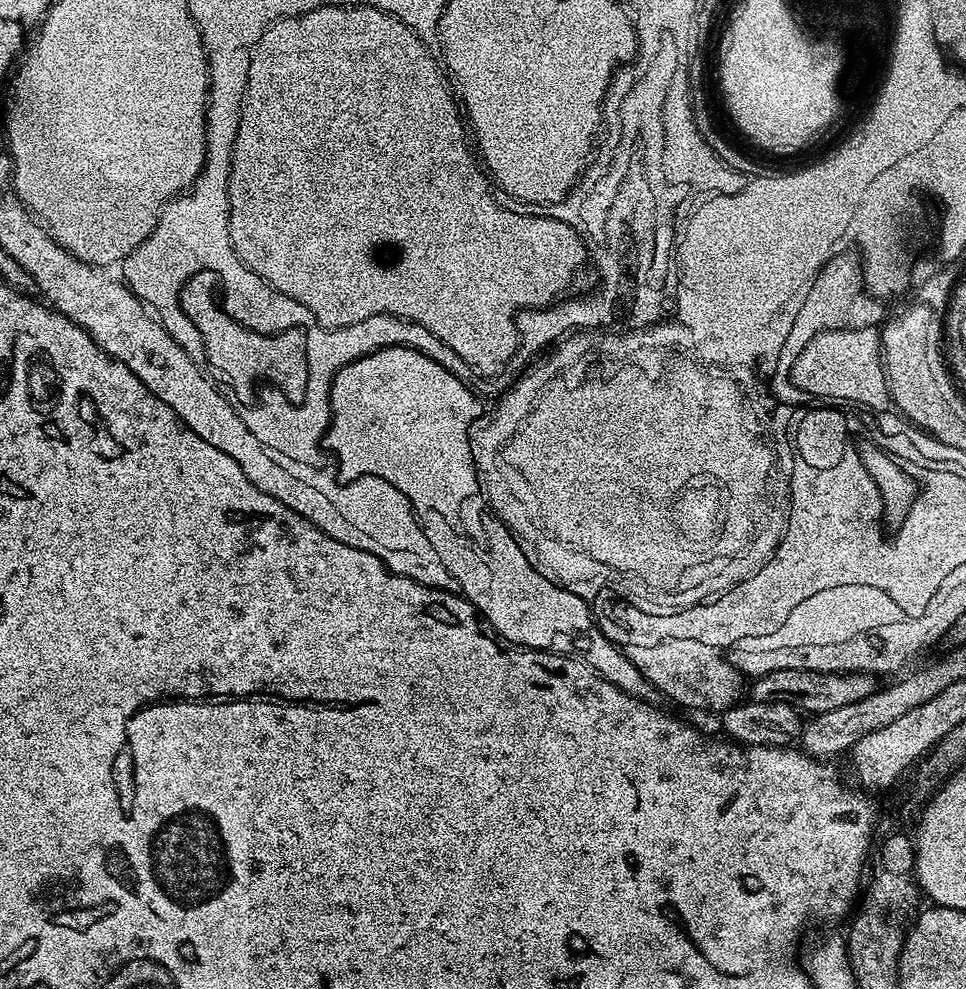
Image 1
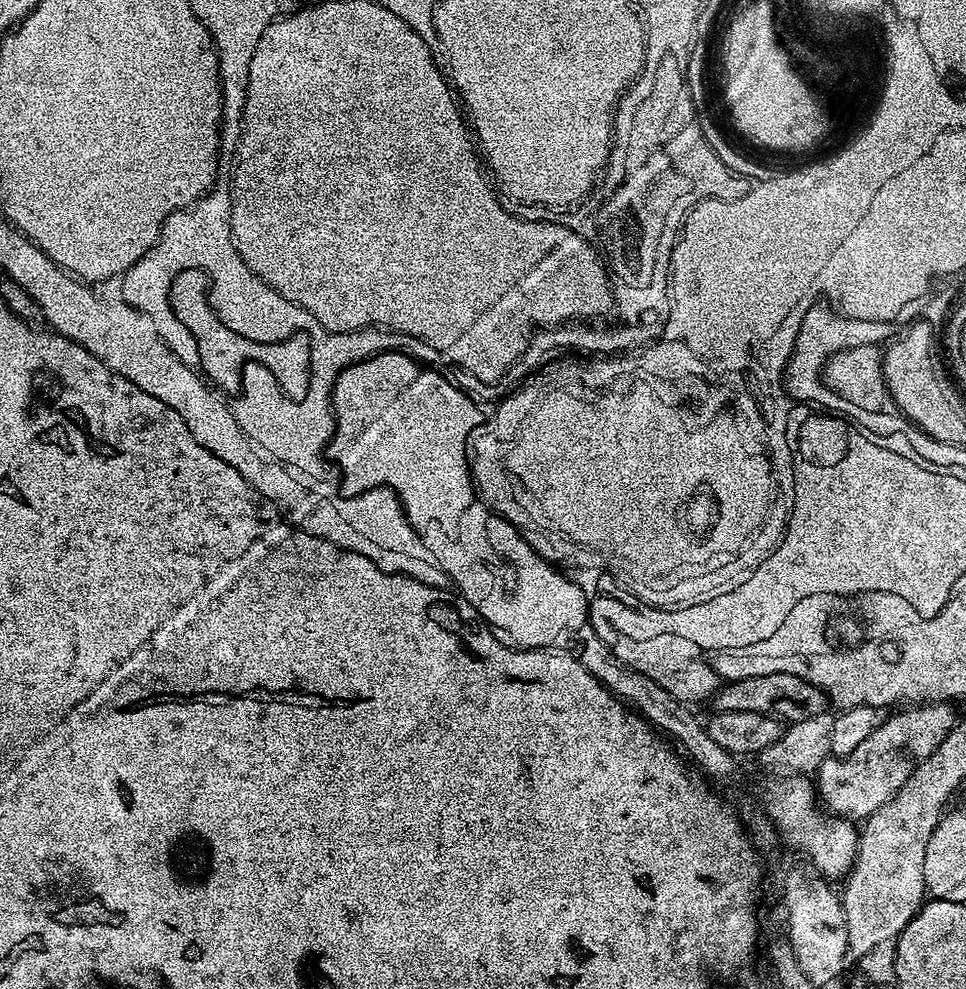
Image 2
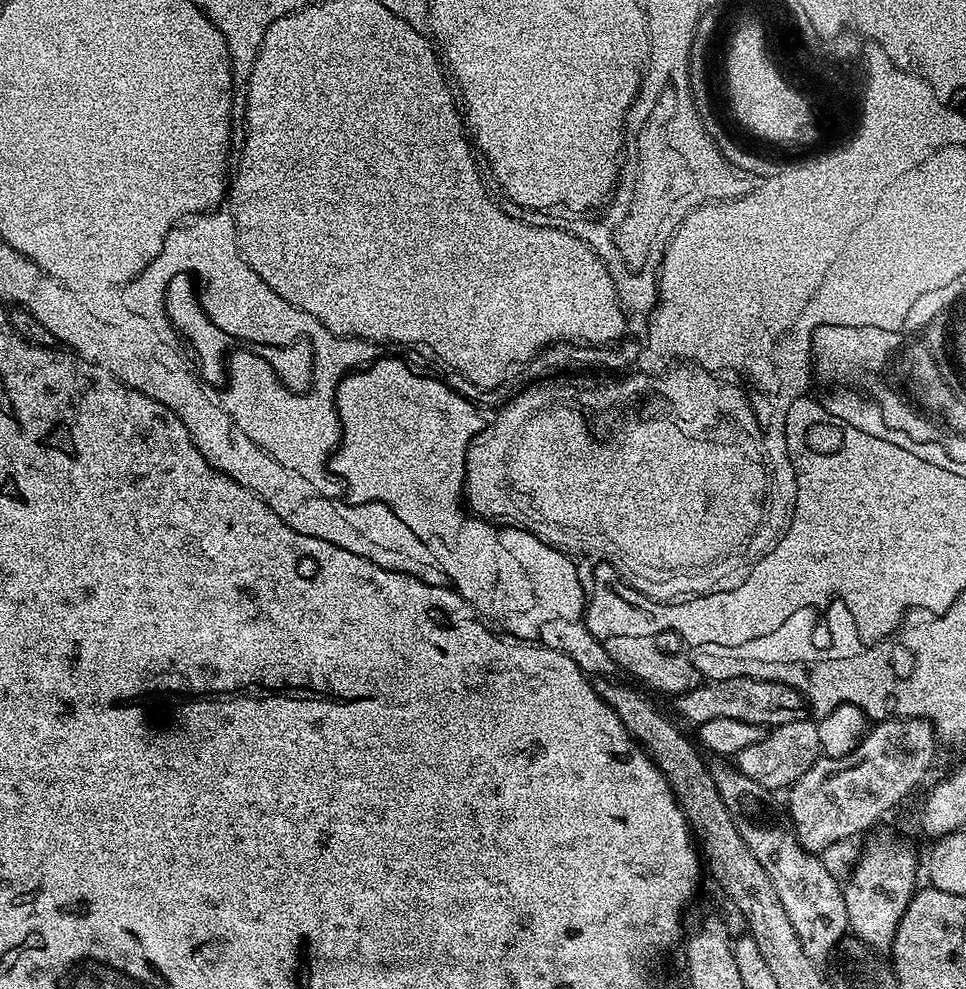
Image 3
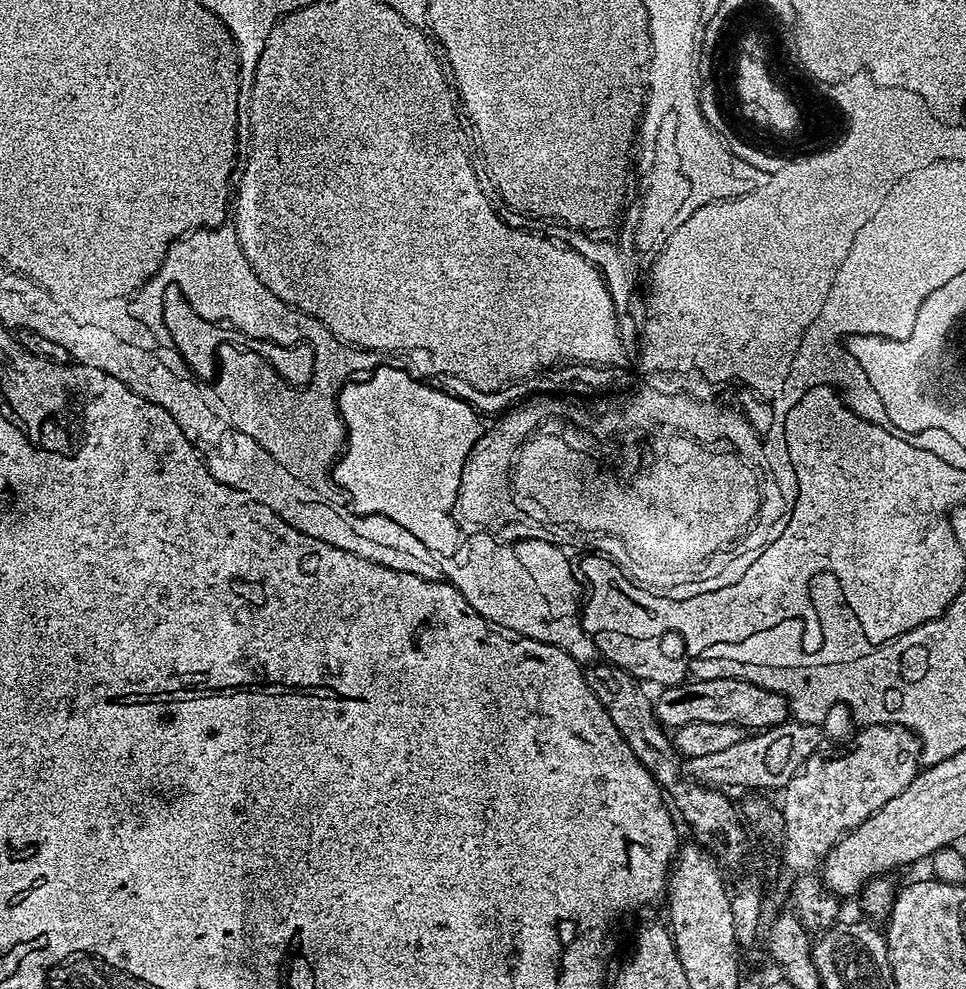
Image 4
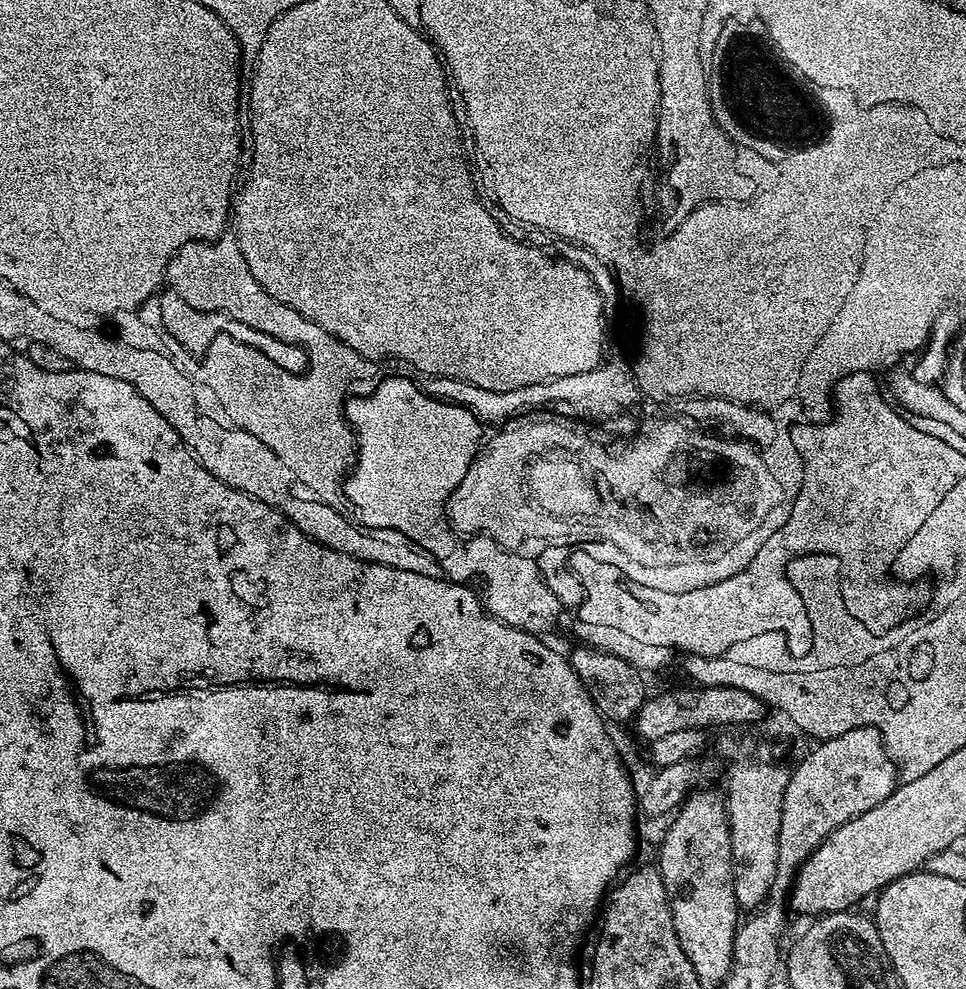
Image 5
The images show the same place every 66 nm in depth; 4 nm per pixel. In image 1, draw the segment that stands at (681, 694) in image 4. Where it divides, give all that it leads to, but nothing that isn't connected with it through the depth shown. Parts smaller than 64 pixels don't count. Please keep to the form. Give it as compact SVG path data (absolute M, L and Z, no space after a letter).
M787 668L755 677L750 684L750 696L758 703L786 702L794 706L801 714L807 714L813 718L826 714L827 711L836 710L840 706L848 706L858 702L859 699L867 698L877 689L877 677L871 672L811 672L810 670Z

